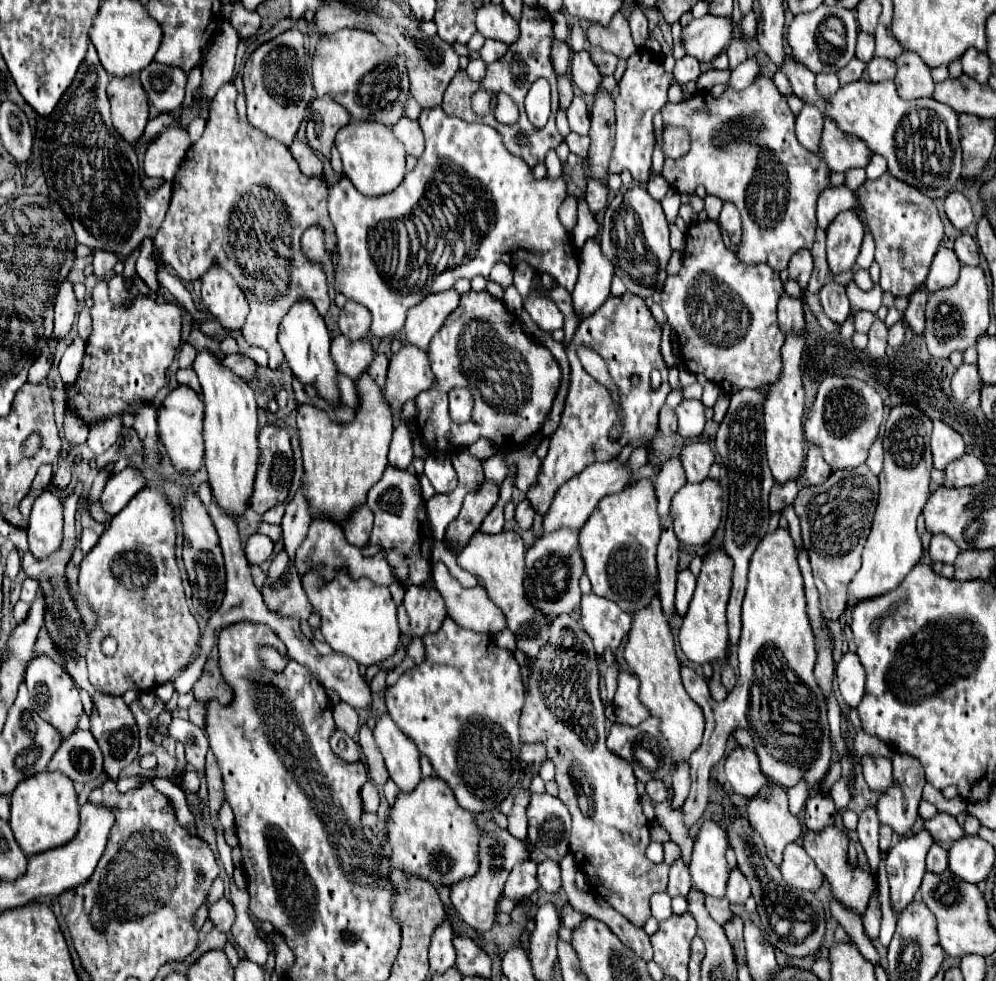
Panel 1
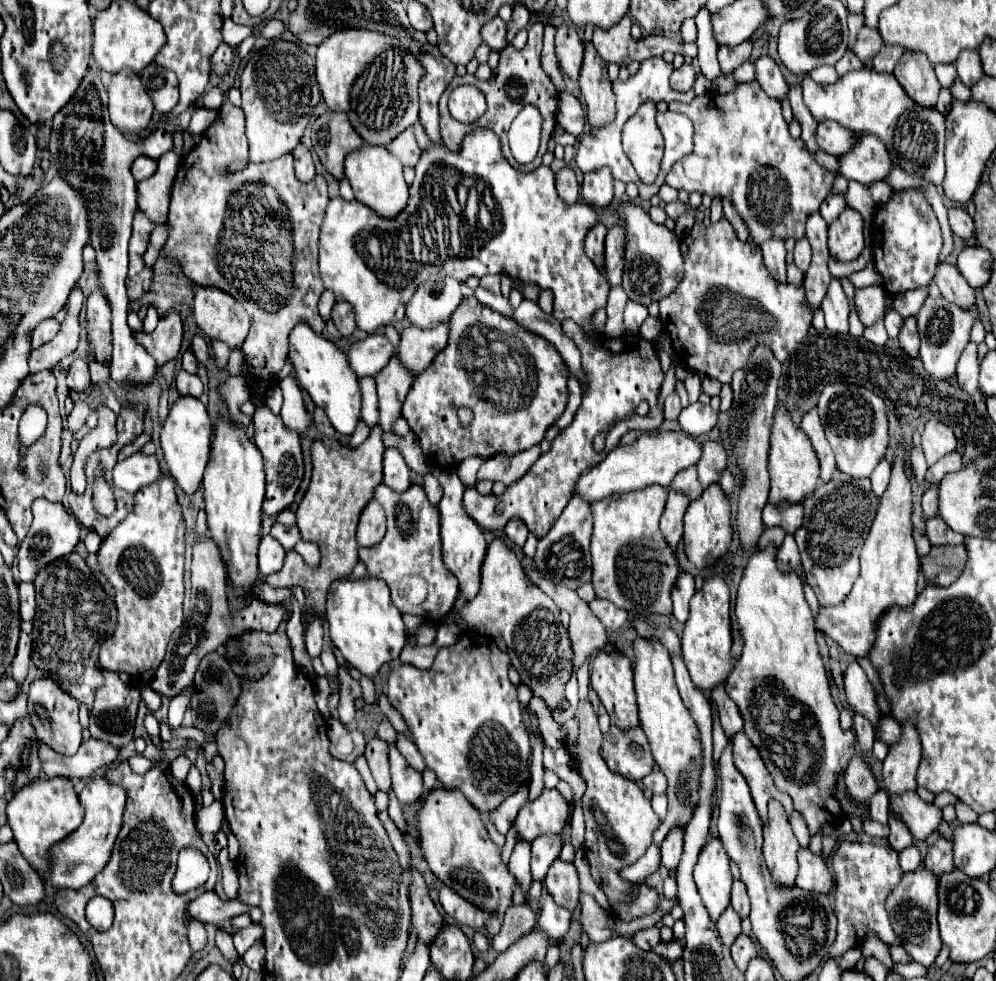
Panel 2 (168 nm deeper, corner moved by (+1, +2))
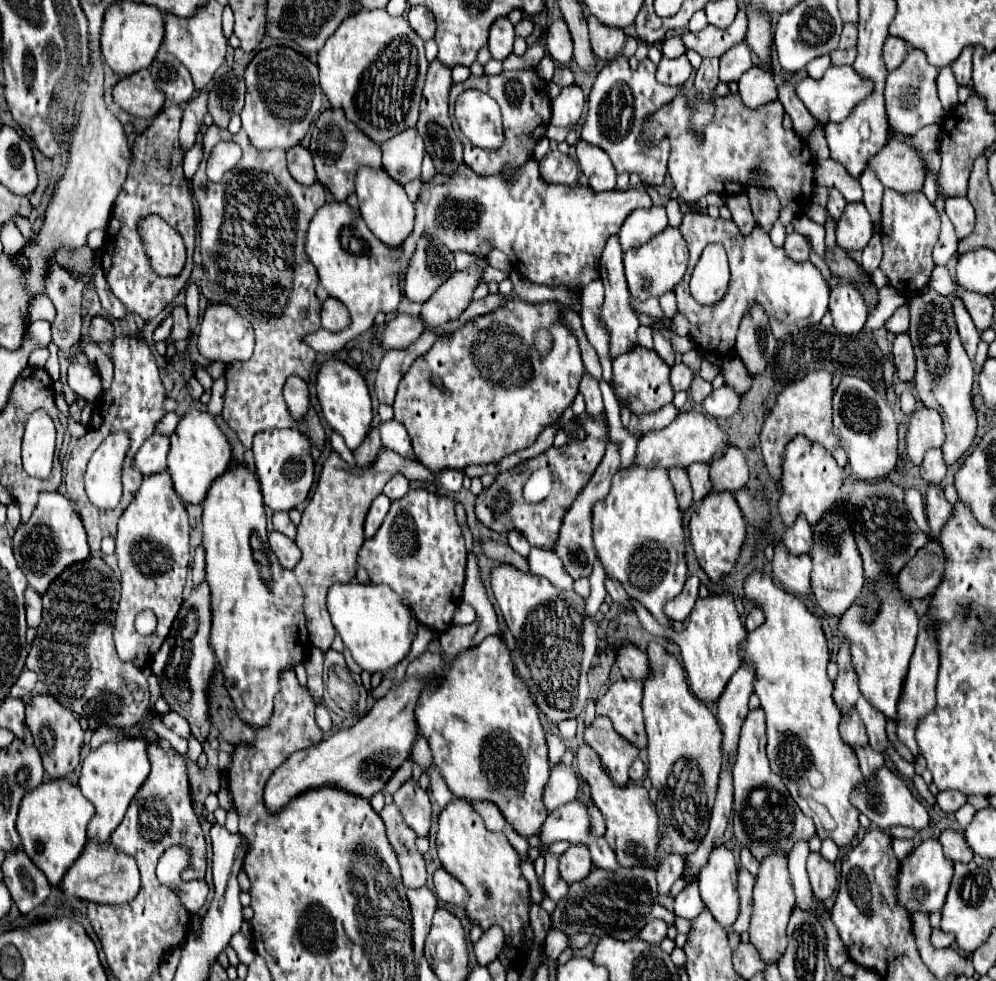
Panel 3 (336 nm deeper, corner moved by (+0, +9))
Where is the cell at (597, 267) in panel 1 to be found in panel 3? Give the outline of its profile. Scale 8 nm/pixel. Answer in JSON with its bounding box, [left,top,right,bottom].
[619,207,667,251]

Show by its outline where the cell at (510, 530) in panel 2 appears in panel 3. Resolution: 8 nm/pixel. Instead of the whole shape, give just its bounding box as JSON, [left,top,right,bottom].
[507,529,531,557]

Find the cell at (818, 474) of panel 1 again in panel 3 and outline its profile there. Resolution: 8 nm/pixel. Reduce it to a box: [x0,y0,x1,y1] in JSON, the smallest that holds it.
[761,371,847,481]

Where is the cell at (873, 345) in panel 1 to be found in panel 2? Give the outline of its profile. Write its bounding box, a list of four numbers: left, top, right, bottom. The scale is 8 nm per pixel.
[854,286,886,326]

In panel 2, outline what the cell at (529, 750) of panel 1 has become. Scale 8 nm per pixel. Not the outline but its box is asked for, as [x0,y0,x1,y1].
[490,786,528,834]

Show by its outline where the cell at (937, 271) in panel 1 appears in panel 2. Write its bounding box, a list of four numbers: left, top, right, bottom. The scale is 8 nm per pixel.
[936,264,976,310]

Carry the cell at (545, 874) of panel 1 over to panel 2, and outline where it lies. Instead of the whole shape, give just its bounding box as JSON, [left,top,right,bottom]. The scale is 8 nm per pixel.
[546,858,580,910]

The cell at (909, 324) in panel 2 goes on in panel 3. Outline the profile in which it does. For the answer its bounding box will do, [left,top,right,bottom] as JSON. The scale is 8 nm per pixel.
[893,333,915,381]

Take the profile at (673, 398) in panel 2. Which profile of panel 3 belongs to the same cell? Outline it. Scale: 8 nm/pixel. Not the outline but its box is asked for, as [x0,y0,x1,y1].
[671,363,691,393]

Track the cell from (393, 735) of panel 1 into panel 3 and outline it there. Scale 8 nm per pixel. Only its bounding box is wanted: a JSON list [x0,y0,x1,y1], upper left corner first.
[393,779,431,835]

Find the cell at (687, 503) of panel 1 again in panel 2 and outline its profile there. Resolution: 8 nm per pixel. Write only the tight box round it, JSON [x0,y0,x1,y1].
[684,484,732,568]

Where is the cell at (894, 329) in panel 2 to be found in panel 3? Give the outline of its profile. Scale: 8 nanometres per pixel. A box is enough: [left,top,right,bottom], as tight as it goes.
[885,305,909,335]

